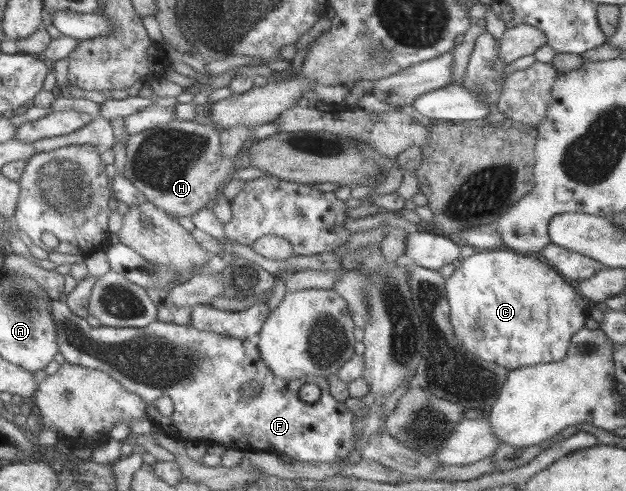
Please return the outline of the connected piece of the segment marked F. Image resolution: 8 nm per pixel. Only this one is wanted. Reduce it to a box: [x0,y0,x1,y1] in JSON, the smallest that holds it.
[50,299,355,463]

